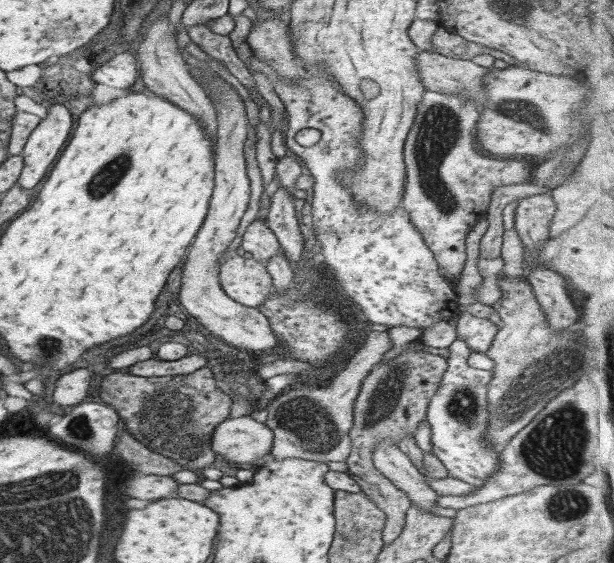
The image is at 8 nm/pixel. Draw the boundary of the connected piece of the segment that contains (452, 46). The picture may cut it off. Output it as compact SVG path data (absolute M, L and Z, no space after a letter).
M442 26L432 36L432 47L434 47L436 53L440 53L448 58L471 60L472 57L478 54L490 54L496 60L506 62L508 66L526 67L526 65L519 63L514 57L501 50L494 50L494 48L488 48L487 46L470 42L462 38L459 34L447 31Z

